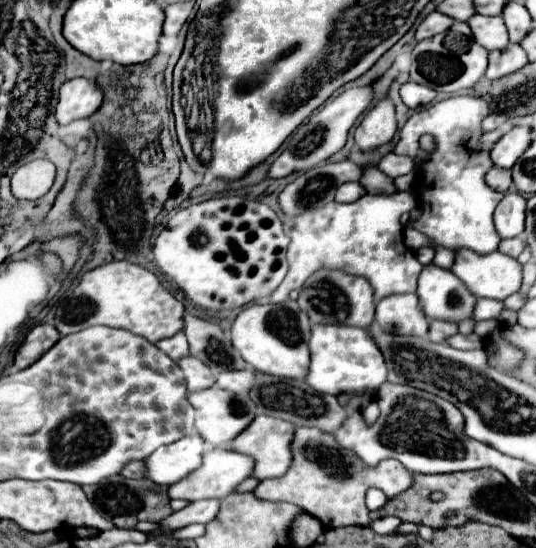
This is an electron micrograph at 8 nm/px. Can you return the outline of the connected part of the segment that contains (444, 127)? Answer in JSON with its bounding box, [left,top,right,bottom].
[393,95,503,253]

